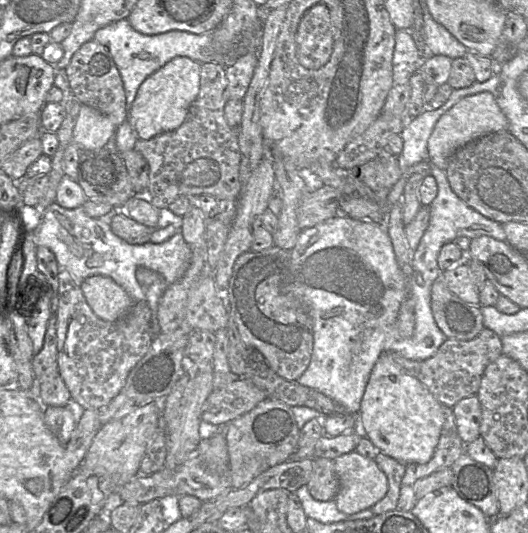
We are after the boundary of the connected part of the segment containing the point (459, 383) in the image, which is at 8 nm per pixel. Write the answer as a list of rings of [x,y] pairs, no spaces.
[[[484,328],[477,337],[469,341],[447,338],[435,355],[423,361],[409,360],[397,353],[392,353],[392,357],[395,363],[416,377],[443,406],[453,408],[461,399],[477,396],[486,367],[500,357],[501,354],[501,338],[494,331]]]

